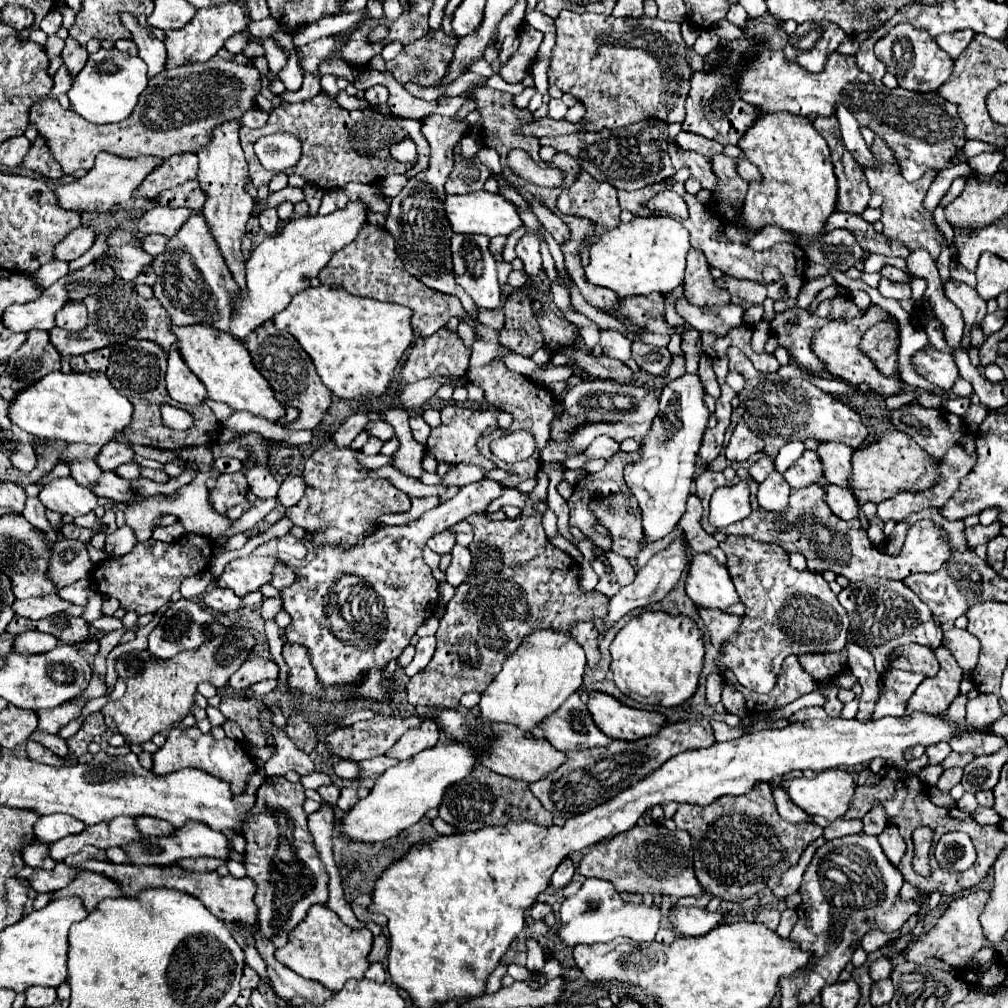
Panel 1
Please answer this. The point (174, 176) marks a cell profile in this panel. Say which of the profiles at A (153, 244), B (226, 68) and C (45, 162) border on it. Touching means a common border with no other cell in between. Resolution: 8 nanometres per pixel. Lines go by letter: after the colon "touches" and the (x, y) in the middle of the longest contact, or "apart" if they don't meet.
A: apart
B: touches (179, 153)
C: apart

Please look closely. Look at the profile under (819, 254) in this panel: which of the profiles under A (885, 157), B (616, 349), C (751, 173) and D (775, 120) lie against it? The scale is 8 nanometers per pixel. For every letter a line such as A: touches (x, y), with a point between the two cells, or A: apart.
A: apart
B: apart
C: apart
D: touches (813, 240)

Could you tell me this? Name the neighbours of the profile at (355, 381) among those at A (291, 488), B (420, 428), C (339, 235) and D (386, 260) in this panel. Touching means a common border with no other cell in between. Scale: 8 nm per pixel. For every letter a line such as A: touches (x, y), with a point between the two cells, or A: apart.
A: apart
B: apart
C: touches (289, 302)
D: touches (376, 299)

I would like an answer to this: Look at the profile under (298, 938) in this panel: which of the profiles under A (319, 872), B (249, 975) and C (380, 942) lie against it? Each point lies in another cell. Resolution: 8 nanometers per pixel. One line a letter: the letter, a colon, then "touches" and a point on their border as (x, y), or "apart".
A: touches (300, 923)
B: apart
C: touches (369, 952)

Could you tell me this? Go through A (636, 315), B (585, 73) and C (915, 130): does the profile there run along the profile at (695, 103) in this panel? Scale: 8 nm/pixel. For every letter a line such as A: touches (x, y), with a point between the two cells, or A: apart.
A: apart
B: touches (686, 97)
C: touches (736, 83)

